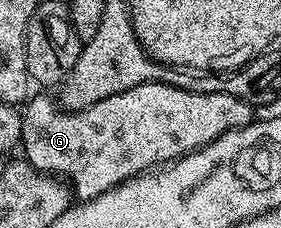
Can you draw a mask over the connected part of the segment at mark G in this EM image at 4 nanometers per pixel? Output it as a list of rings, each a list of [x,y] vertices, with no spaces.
[[[146,81],[141,87],[133,87],[124,93],[109,95],[109,99],[101,99],[88,109],[74,111],[61,111],[61,106],[54,96],[34,97],[26,102],[22,110],[22,156],[37,171],[50,173],[66,181],[79,201],[97,199],[97,195],[117,187],[122,181],[170,165],[180,157],[195,153],[201,147],[213,143],[213,139],[234,129],[243,129],[253,121],[252,105],[233,95],[181,91],[172,85],[152,81]]]

